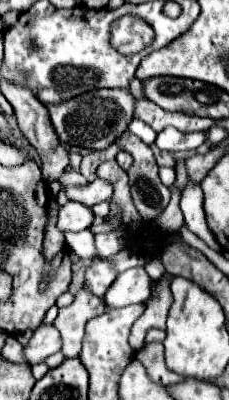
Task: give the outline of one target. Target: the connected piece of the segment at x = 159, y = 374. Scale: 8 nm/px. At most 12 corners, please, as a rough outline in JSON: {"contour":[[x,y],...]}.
{"contour":[[153,342],[139,360],[155,382],[175,384],[185,376],[167,368],[163,343]]}

